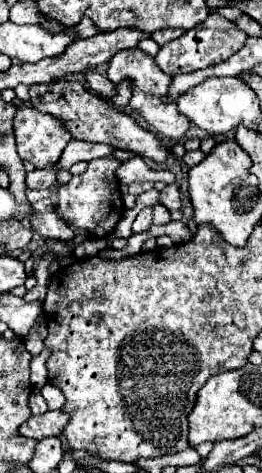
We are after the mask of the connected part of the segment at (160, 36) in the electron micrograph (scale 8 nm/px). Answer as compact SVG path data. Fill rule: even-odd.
M160 29L160 31L154 31L154 33L152 33L152 39L154 39L158 45L164 45L164 43L168 43L168 41L172 41L172 39L178 39L182 33L184 33L184 31L180 31L180 29Z

